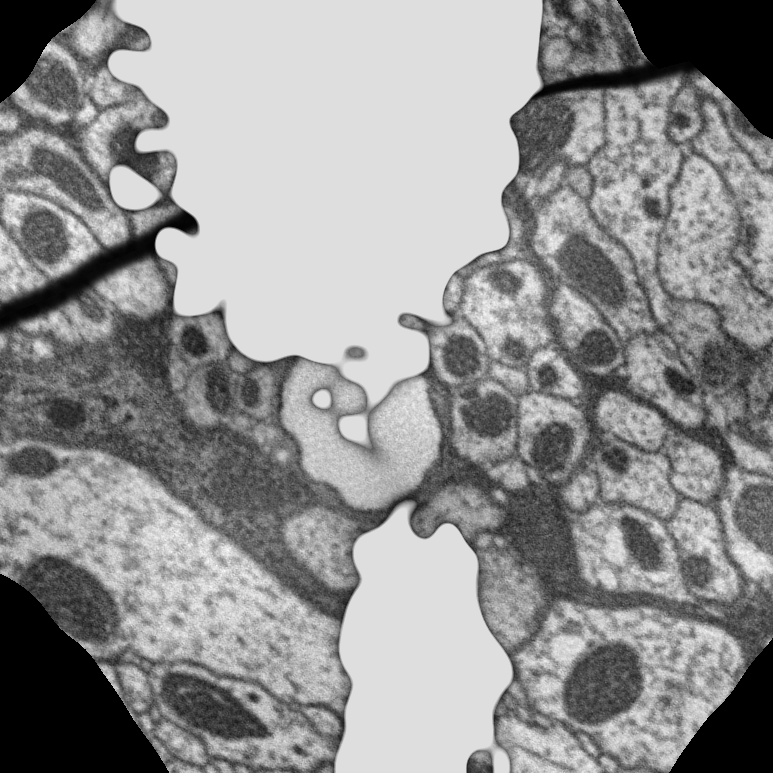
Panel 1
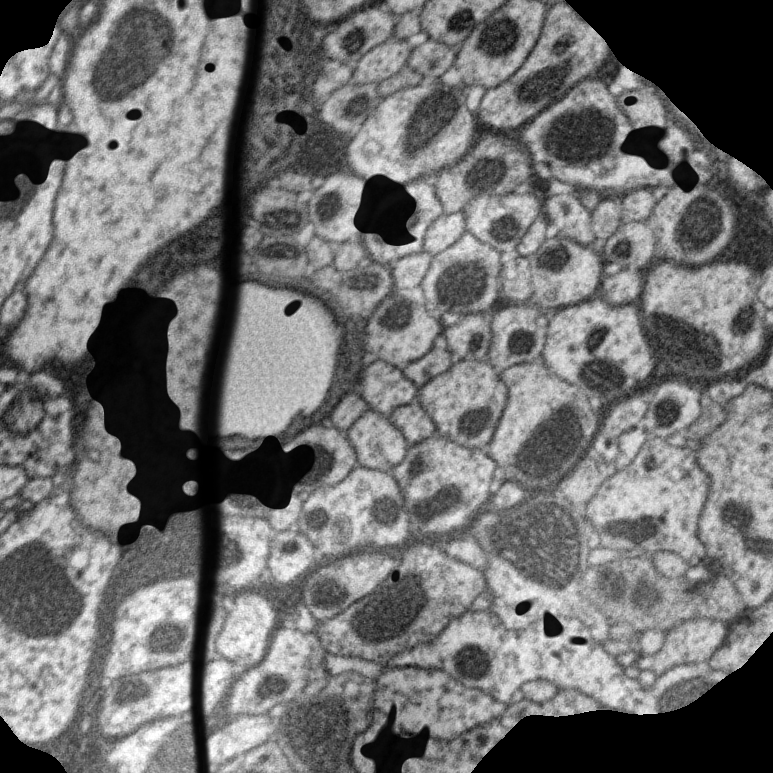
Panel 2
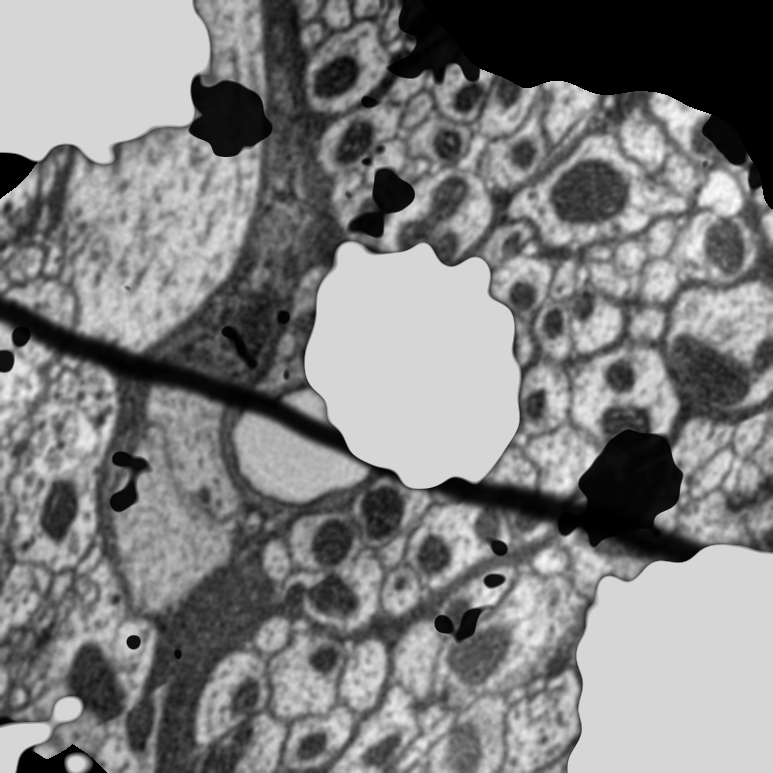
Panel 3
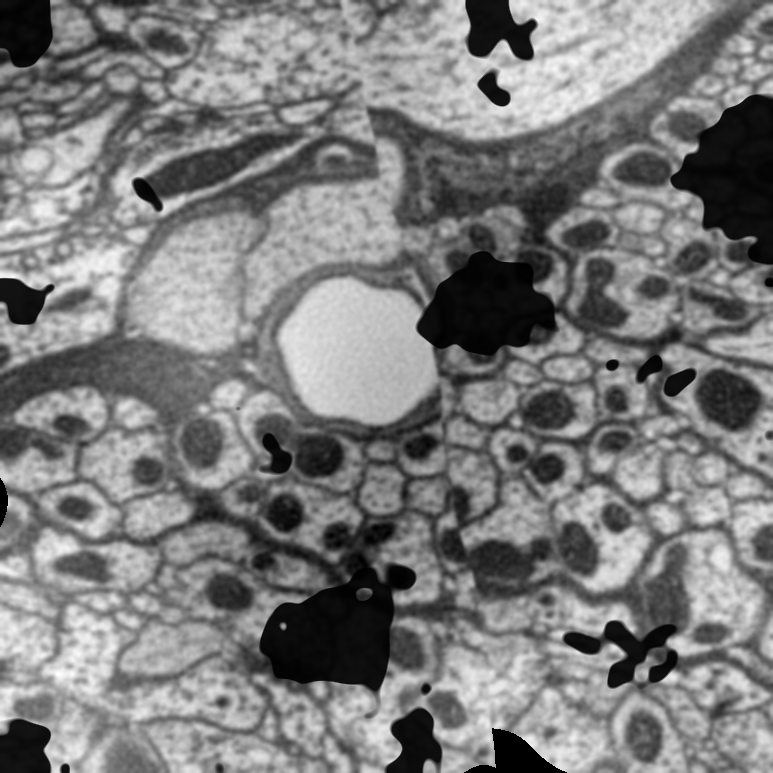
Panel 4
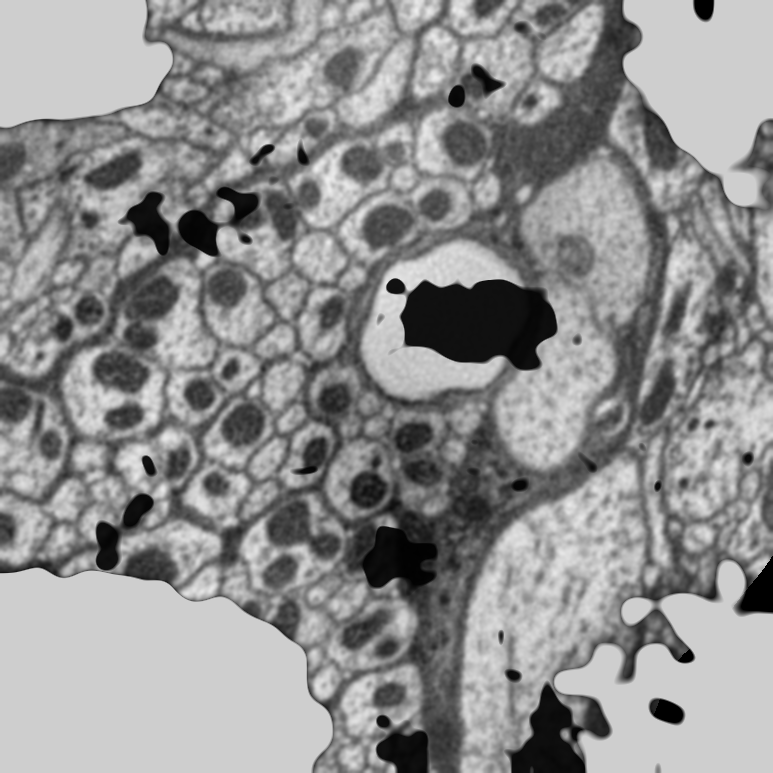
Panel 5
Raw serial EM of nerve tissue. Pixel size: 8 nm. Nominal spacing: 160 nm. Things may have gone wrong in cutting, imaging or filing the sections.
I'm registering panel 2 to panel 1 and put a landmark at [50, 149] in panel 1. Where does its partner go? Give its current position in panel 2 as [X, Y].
[587, 50]

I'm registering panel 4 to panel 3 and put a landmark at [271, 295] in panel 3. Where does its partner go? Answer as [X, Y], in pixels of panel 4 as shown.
[485, 193]

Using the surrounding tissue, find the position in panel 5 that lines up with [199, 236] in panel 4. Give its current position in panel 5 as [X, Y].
[626, 263]

